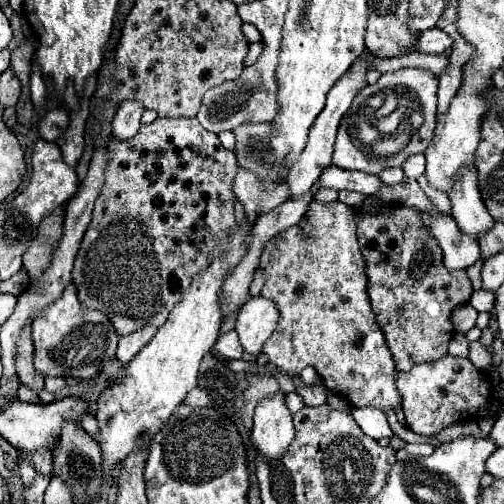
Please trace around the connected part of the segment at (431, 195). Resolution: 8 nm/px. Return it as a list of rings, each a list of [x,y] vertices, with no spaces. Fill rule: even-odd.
[[[421,176],[419,178],[419,184],[421,184],[421,190],[425,192],[425,196],[431,200],[431,204],[439,210],[439,212],[445,212],[445,214],[449,214],[449,210],[451,210],[451,202],[449,202],[449,196],[445,194],[441,194],[441,192],[435,192],[433,188],[429,188],[429,184],[427,184],[427,178],[425,176]]]

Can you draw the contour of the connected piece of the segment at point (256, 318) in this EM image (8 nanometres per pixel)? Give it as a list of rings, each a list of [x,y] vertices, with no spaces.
[[[263,296],[251,298],[237,316],[235,330],[239,334],[239,340],[249,354],[259,354],[265,340],[273,334],[279,320],[277,306]]]

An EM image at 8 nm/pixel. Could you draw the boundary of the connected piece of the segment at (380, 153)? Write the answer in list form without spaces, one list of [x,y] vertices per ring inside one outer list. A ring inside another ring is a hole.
[[[401,68],[381,74],[377,84],[367,84],[359,90],[351,108],[343,116],[343,122],[339,124],[333,164],[345,170],[359,170],[379,176],[379,172],[387,166],[401,166],[411,154],[423,152],[435,130],[437,84],[439,78],[429,70]],[[419,114],[423,116],[421,126]]]

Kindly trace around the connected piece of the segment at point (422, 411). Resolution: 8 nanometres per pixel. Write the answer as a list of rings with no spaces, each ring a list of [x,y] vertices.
[[[445,356],[435,362],[415,364],[409,372],[399,372],[397,390],[403,398],[407,426],[417,434],[431,436],[455,422],[473,420],[481,410],[485,410],[493,396],[493,382],[491,376],[477,370],[469,358]]]

